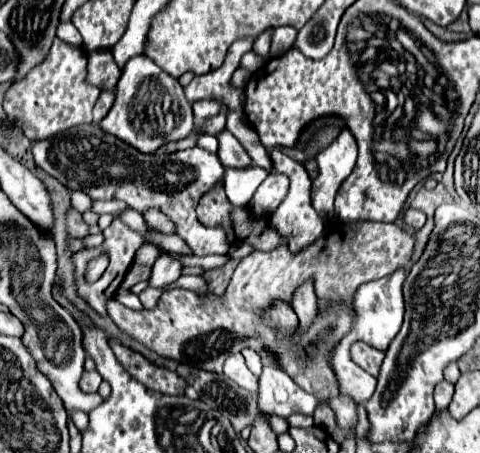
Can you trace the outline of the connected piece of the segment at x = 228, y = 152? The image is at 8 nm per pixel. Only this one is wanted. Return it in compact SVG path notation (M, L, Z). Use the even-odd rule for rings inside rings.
M221 130L217 134L217 140L219 140L219 160L225 164L225 166L231 166L231 168L245 168L245 166L251 166L251 158L249 154L243 150L243 146L239 144L239 140L229 132L229 130Z

